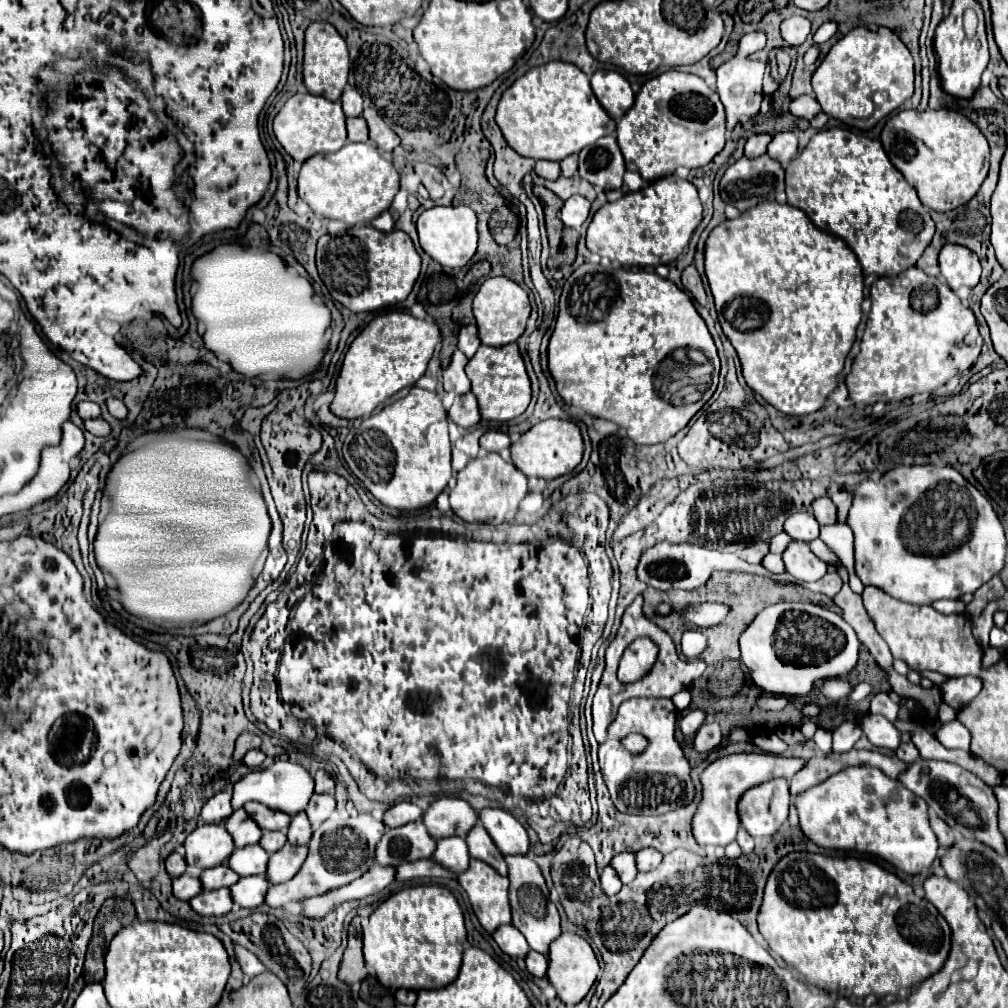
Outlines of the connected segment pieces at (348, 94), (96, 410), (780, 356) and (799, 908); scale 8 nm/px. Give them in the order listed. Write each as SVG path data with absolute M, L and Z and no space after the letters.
M350 89L342 93L342 107L344 107L344 115L346 117L354 117L362 113L362 97L358 91Z
M82 401L82 403L78 403L78 415L84 421L86 419L96 419L96 417L100 417L100 407L96 403L92 403L92 401Z
M764 201L744 213L740 213L736 219L730 219L730 221L724 221L720 223L708 237L706 241L706 261L704 261L704 267L706 267L706 277L708 277L708 283L710 283L710 289L712 289L712 295L714 295L714 303L716 303L716 311L722 319L720 325L722 325L722 331L724 335L730 339L730 343L734 345L738 357L740 357L740 363L742 363L742 373L744 373L744 379L748 383L748 387L762 395L772 407L776 407L778 411L786 413L786 415L808 415L808 413L814 413L814 411L820 411L826 403L826 399L830 397L830 393L834 393L834 389L838 387L838 379L842 375L842 369L844 369L844 363L846 363L846 357L856 341L856 327L862 319L862 289L864 289L864 273L862 273L862 267L856 259L856 255L850 251L850 247L840 239L840 237L834 237L832 233L828 231L820 231L818 227L814 227L814 223L806 217L804 211L788 205L788 203L778 203L778 201Z
M792 851L790 855L782 857L776 867L772 869L772 873L768 875L768 883L764 885L764 899L762 899L762 907L758 911L758 929L762 933L762 937L768 941L768 947L772 953L780 955L790 967L794 967L796 971L800 971L810 983L830 991L830 993L838 993L842 997L866 997L866 995L876 995L876 997L886 997L886 995L896 995L900 989L908 989L924 979L928 979L930 975L934 975L936 971L940 971L940 967L944 965L948 951L950 951L950 927L944 921L944 917L938 913L938 909L928 903L922 897L916 897L912 887L908 887L906 883L902 883L894 873L878 867L872 861L864 861L864 859L854 859L854 857L844 857L844 859L820 859L818 863L808 865L806 863L806 851Z

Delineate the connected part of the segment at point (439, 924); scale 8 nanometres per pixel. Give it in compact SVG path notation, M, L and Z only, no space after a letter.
M438 884L404 888L378 905L364 929L367 970L388 989L436 989L456 979L466 943L466 925L456 897Z

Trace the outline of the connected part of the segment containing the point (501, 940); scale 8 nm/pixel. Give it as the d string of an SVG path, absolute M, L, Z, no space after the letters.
M502 925L502 927L498 927L492 937L498 943L498 947L506 955L510 955L514 959L524 959L528 955L528 951L530 951L530 945L526 943L524 935L514 925Z

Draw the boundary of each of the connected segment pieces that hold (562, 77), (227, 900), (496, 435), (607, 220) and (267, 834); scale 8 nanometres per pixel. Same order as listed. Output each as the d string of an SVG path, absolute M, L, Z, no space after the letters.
M550 61L524 73L508 87L498 103L496 123L508 145L522 157L562 161L572 153L580 153L604 135L616 131L616 121L596 101L590 79L564 61Z
M216 889L216 891L202 891L194 899L190 899L190 905L200 915L226 915L232 911L232 895L230 889Z
M490 429L480 437L480 447L486 451L502 451L506 447L510 447L510 437L508 433L500 431L500 429Z
M672 173L664 179L648 183L636 193L626 193L622 199L600 207L588 227L586 247L592 253L618 261L622 265L668 265L690 243L692 233L696 231L700 221L702 203L698 199L696 187Z
M264 831L260 845L268 851L268 853L276 853L280 851L280 847L286 845L286 833L282 831Z

